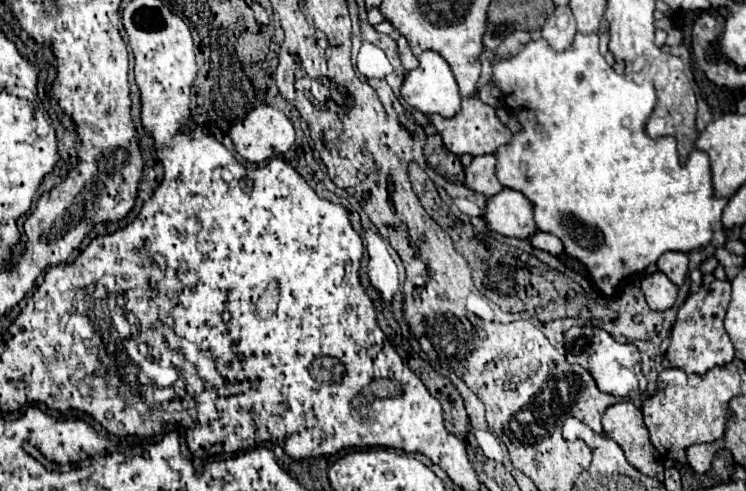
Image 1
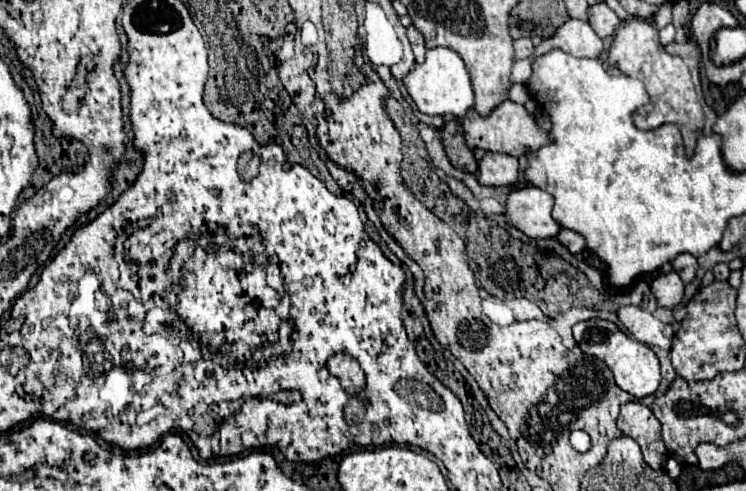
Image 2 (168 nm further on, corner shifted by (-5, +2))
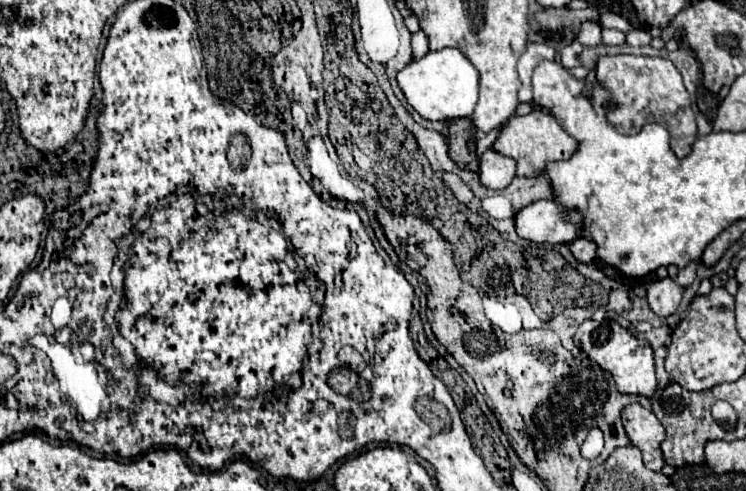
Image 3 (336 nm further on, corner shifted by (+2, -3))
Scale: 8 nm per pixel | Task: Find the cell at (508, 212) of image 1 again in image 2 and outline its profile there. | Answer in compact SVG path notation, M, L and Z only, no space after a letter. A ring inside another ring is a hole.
M537 186L515 188L505 204L505 216L511 226L529 238L555 238L561 230L551 218L553 196Z

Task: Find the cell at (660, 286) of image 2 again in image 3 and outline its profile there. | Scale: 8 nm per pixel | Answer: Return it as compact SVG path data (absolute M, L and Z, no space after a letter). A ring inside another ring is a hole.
M670 277L654 281L648 287L648 305L656 315L668 317L678 309L680 299L682 299L682 291L684 289L680 285L676 285Z

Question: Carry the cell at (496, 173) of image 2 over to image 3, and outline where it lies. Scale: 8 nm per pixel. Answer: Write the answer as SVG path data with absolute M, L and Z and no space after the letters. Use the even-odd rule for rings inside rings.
M488 149L480 157L480 183L488 189L504 189L512 183L516 175L516 163L510 157L504 157Z

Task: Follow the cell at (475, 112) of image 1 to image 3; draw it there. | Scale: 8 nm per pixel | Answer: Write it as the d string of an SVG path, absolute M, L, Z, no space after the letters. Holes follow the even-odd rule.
M532 111L528 115L512 115L502 123L500 135L490 147L506 157L512 157L518 165L516 173L520 177L536 177L544 173L544 165L548 161L560 161L560 159L570 159L572 153L576 151L576 141L564 133L564 129L556 123L556 119L548 113L542 111Z

